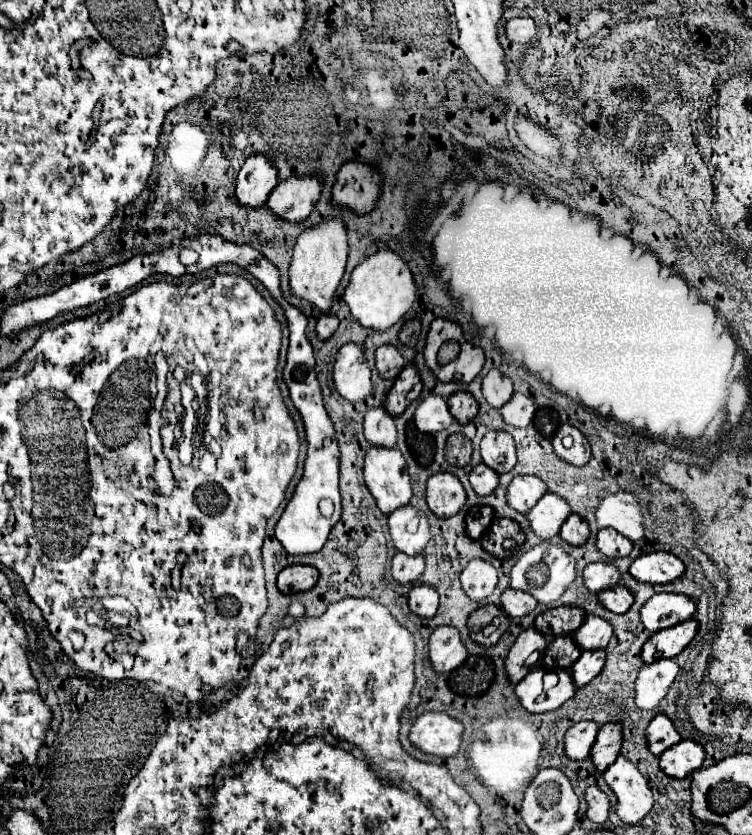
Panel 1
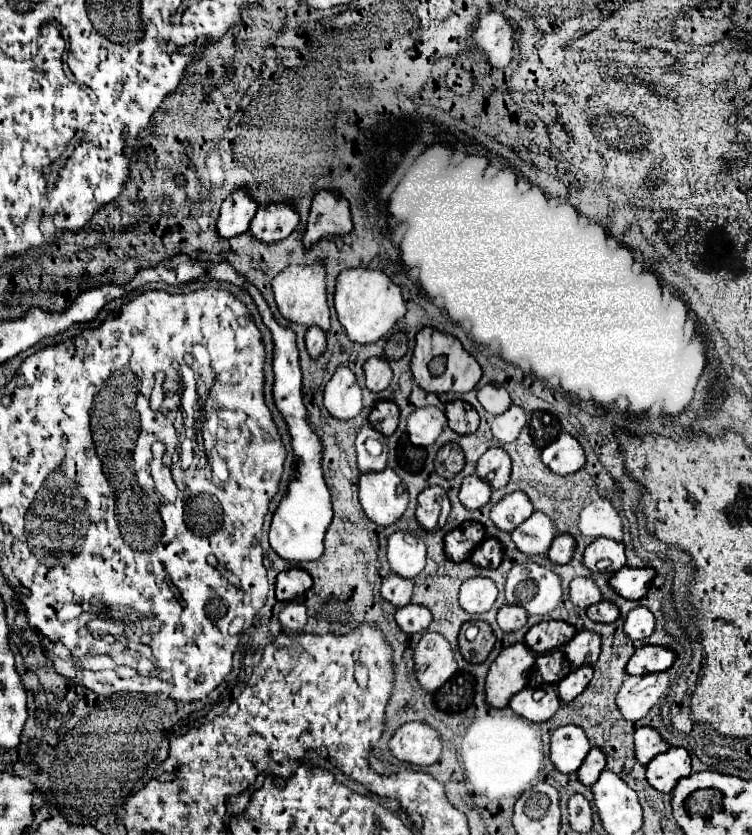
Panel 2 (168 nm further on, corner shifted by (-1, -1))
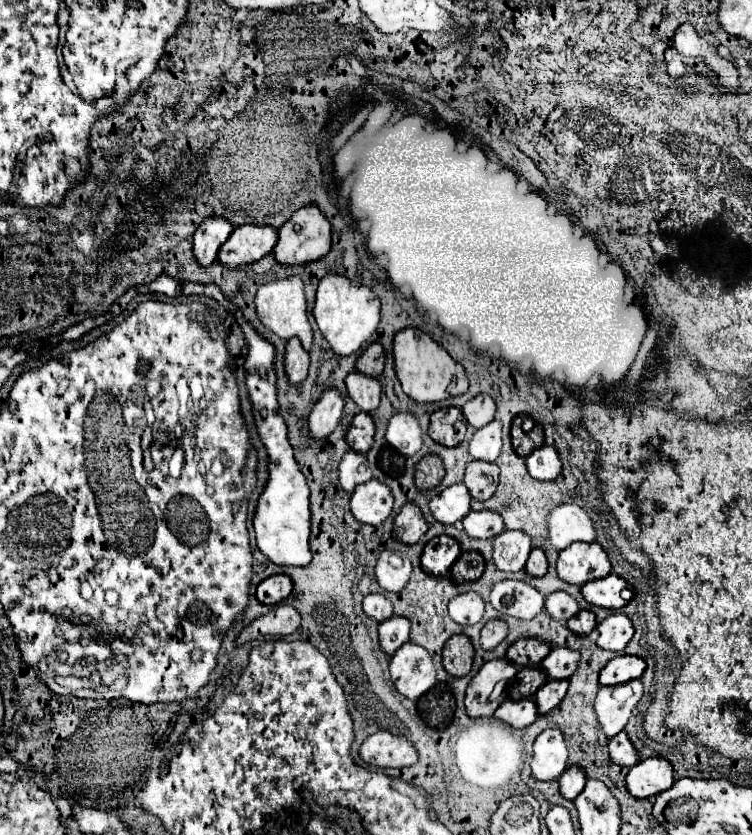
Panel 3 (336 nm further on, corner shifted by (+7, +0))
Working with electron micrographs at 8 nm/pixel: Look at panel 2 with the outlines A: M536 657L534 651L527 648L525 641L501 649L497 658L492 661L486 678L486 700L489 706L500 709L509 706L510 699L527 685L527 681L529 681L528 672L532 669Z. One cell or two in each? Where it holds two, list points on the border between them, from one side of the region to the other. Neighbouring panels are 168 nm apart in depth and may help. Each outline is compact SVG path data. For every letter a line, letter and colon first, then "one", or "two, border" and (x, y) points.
A: one

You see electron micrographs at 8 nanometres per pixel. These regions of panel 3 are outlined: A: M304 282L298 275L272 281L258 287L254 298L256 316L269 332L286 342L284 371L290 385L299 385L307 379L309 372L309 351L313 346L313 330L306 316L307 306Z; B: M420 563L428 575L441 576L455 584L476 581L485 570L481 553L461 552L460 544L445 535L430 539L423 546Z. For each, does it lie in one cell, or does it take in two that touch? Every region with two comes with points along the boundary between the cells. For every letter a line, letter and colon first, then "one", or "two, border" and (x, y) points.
A: two, border (287, 342), (292, 337), (296, 337), (301, 346), (308, 352)
B: two, border (461, 552), (449, 568), (447, 577)

